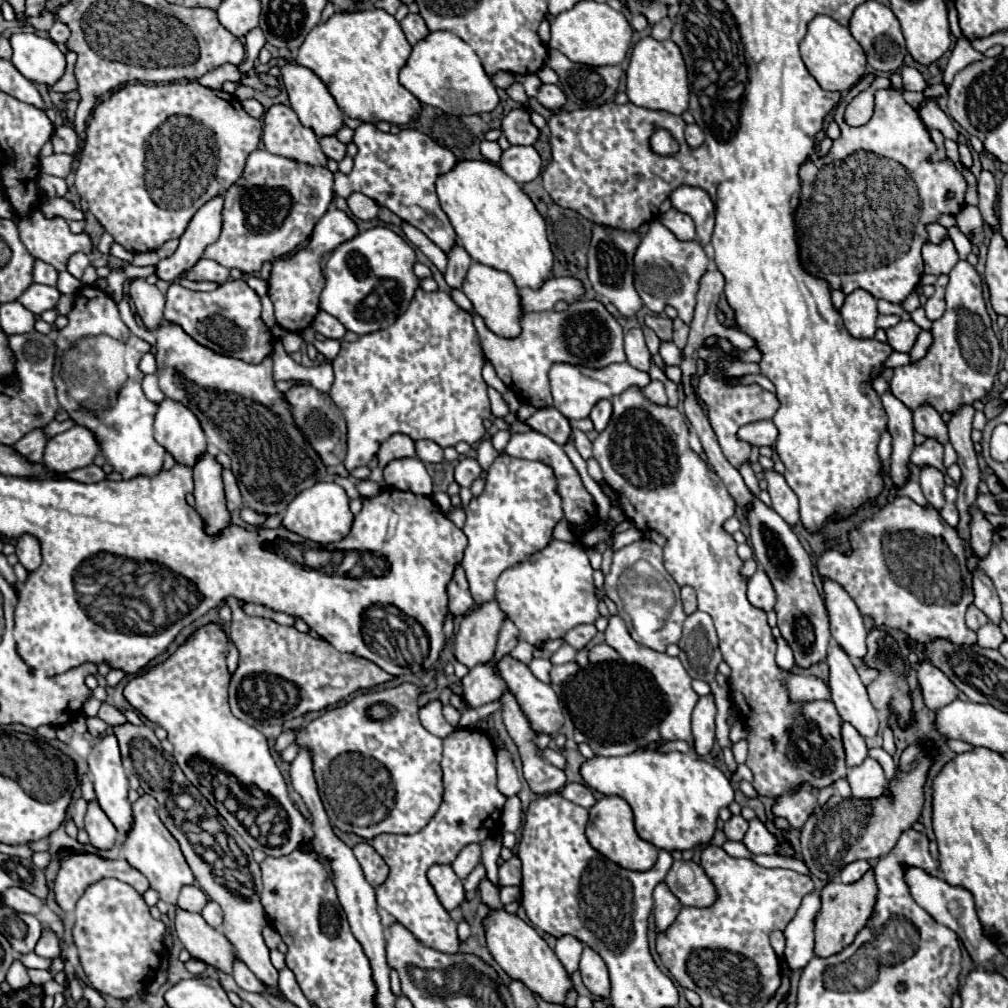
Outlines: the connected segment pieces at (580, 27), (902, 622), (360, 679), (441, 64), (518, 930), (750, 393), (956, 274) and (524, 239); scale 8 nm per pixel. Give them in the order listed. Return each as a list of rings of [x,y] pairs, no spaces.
[[[581,1],[573,9],[559,13],[551,21],[551,41],[549,47],[561,51],[575,63],[585,63],[591,67],[619,65],[631,48],[633,29],[623,13],[611,9],[607,3]]]
[[[895,497],[887,507],[883,507],[873,519],[867,519],[861,523],[859,529],[853,529],[849,533],[849,541],[851,541],[851,549],[853,553],[847,557],[843,553],[839,553],[837,549],[831,549],[831,551],[825,551],[819,559],[817,559],[817,569],[819,569],[819,575],[825,577],[829,575],[831,579],[837,579],[837,583],[841,583],[845,587],[845,591],[853,597],[853,601],[857,603],[859,611],[867,617],[873,619],[875,627],[897,627],[897,629],[903,629],[909,637],[913,637],[915,641],[919,643],[929,643],[929,641],[935,641],[935,639],[945,639],[945,641],[951,641],[955,645],[973,645],[975,643],[975,633],[965,625],[965,611],[967,607],[973,603],[973,593],[971,593],[971,573],[973,573],[973,567],[971,567],[971,559],[977,559],[977,557],[971,557],[967,545],[957,539],[957,533],[955,529],[945,523],[941,519],[941,515],[933,509],[933,507],[921,507],[917,505],[915,501],[911,501],[909,497]]]
[[[229,597],[225,603],[233,611],[229,639],[239,649],[239,665],[231,675],[229,685],[229,705],[237,719],[253,727],[281,725],[309,711],[321,711],[335,705],[357,689],[367,689],[393,679],[393,675],[369,659],[337,651],[325,639],[315,639],[309,633],[301,633],[295,627],[283,627],[271,619],[253,619],[245,615],[241,611],[241,601],[235,597]]]
[[[409,13],[403,21],[399,21],[399,25],[407,41],[411,45],[415,43],[407,63],[399,71],[399,83],[407,91],[411,91],[421,103],[439,107],[449,115],[477,115],[483,111],[493,111],[497,107],[499,97],[495,85],[485,75],[485,69],[481,67],[481,61],[477,59],[469,43],[449,31],[429,33],[421,15]]]
[[[503,909],[491,911],[485,921],[487,927],[487,947],[499,967],[511,977],[525,983],[535,995],[539,995],[547,1003],[563,1003],[567,993],[573,989],[573,981],[569,979],[565,967],[553,953],[553,949],[539,937],[539,933],[519,919],[513,913],[505,913]]]
[[[713,349],[711,357],[707,359],[709,361],[709,371],[697,379],[697,397],[701,399],[701,403],[705,403],[709,407],[709,423],[717,435],[717,441],[719,441],[719,447],[723,451],[723,455],[727,457],[727,461],[733,465],[733,467],[741,467],[743,463],[749,463],[749,455],[751,455],[751,445],[749,443],[743,443],[737,439],[737,427],[745,425],[745,423],[751,423],[751,421],[761,421],[761,419],[771,419],[777,411],[777,397],[765,389],[761,389],[759,385],[747,385],[747,387],[741,387],[741,385],[735,385],[735,387],[729,387],[725,385],[725,377],[719,373],[717,369],[717,359],[725,355],[721,353],[719,349]]]
[[[959,261],[949,273],[945,301],[947,311],[941,319],[933,321],[933,343],[927,355],[913,365],[893,369],[889,381],[891,393],[911,411],[921,405],[931,405],[939,413],[957,413],[963,405],[971,405],[977,399],[983,401],[999,371],[1001,345],[991,329],[991,319],[983,301],[981,277],[967,261]]]
[[[457,161],[451,171],[437,177],[435,185],[439,203],[457,233],[457,241],[461,247],[465,247],[465,251],[469,251],[471,259],[509,273],[517,287],[541,287],[553,267],[553,253],[549,249],[545,221],[533,207],[533,201],[519,189],[513,179],[501,171],[499,165],[493,165],[489,161]]]

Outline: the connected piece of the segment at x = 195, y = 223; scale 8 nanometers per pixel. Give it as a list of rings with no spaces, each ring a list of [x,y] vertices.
[[[217,197],[205,203],[193,215],[185,233],[179,239],[177,251],[155,265],[155,275],[161,281],[167,283],[177,281],[185,271],[189,271],[203,257],[205,247],[217,241],[221,233],[221,207],[223,207],[223,197]]]

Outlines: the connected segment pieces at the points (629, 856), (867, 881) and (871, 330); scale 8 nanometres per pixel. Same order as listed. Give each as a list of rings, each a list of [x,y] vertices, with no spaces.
[[[601,797],[591,809],[589,809],[589,823],[585,831],[589,843],[593,849],[597,849],[601,855],[611,859],[613,863],[621,865],[623,869],[631,871],[649,871],[655,861],[659,849],[647,841],[643,841],[635,827],[633,827],[633,811],[629,803],[621,797]]]
[[[869,869],[855,883],[833,883],[833,889],[825,885],[825,889],[821,891],[821,901],[823,901],[823,907],[815,919],[815,955],[831,957],[853,943],[855,935],[865,927],[867,919],[873,913],[873,907],[877,901],[877,883],[875,883],[873,869]]]
[[[857,289],[845,297],[841,315],[847,331],[857,339],[869,339],[875,335],[877,321],[877,301],[865,289]]]

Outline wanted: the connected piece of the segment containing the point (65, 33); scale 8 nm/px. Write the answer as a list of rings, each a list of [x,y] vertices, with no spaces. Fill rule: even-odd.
[[[55,19],[55,23],[53,23],[53,27],[49,29],[49,37],[57,43],[57,45],[61,45],[61,43],[65,43],[67,39],[69,39],[69,27],[65,25],[65,23],[61,23],[59,19]]]

